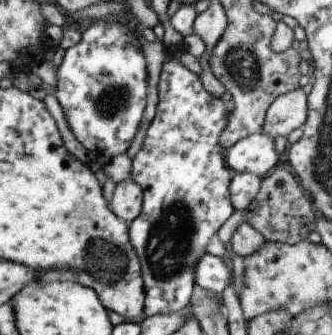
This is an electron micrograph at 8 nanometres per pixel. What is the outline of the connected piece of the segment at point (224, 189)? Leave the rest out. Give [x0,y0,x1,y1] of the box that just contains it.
[128,45,234,316]

